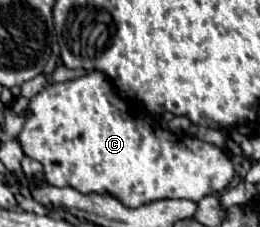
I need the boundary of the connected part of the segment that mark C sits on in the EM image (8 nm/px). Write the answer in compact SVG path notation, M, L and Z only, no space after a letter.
M92 72L90 76L82 76L82 78L76 78L76 80L62 82L62 84L48 84L42 92L38 92L34 98L30 98L30 102L28 102L28 118L26 118L26 124L24 124L22 132L18 134L18 142L22 144L22 152L26 156L30 156L32 160L38 160L44 166L44 180L48 184L58 186L58 188L70 186L70 188L74 188L74 190L78 190L82 194L108 194L108 196L118 198L128 208L136 208L136 206L142 206L142 204L148 204L148 202L154 202L154 200L164 200L164 198L198 202L200 198L204 198L204 194L220 194L220 192L224 192L230 186L230 182L234 180L234 174L236 174L230 158L224 154L222 148L218 148L214 144L208 144L204 140L198 140L198 138L176 136L174 132L168 132L168 130L164 130L160 126L156 128L156 124L150 118L146 118L142 112L136 112L136 108L132 108L130 104L122 102L120 98L114 98L112 86L110 86L110 82L108 82L104 72Z

